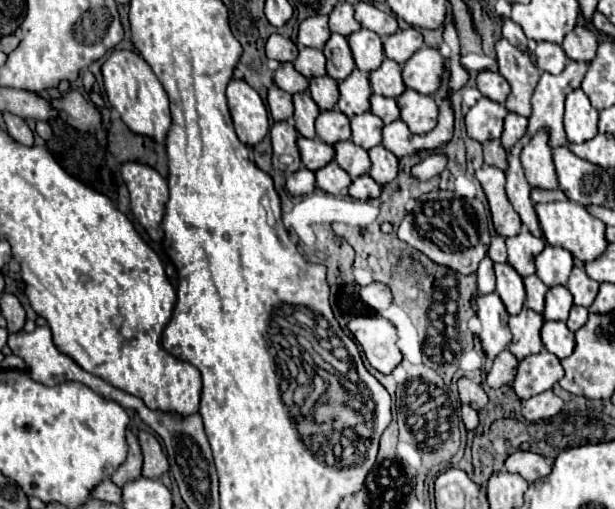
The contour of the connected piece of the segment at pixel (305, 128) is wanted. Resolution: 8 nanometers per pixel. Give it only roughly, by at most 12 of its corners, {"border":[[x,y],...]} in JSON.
{"border":[[311,93],[293,95],[295,127],[315,139],[315,119],[321,113]]}

